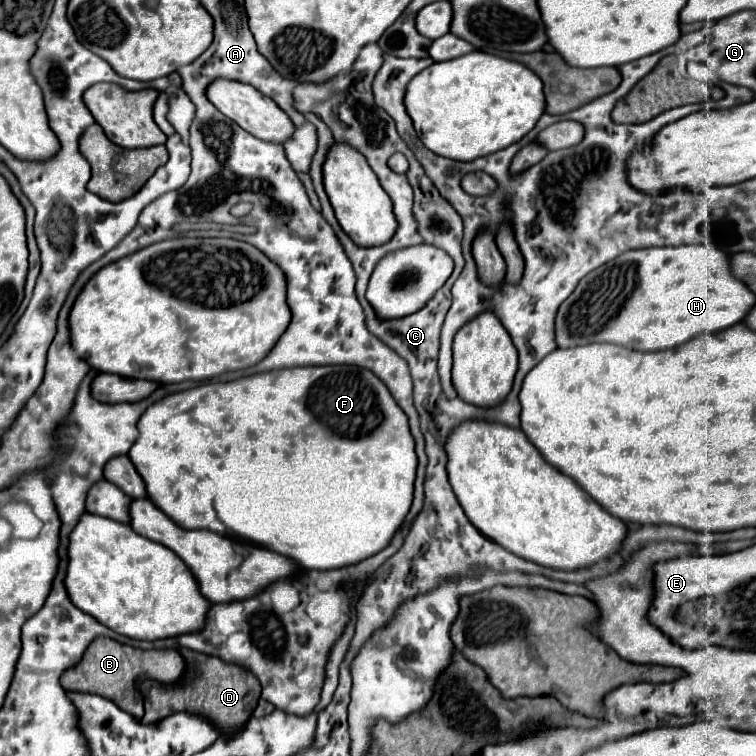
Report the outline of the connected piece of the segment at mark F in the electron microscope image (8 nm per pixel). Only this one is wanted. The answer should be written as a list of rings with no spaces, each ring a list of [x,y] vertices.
[[[310,366],[310,368],[286,368],[272,370],[226,384],[204,384],[184,392],[166,396],[164,400],[150,406],[138,422],[138,438],[128,452],[138,474],[146,482],[148,498],[170,516],[178,526],[186,530],[214,530],[218,534],[236,534],[258,542],[282,556],[294,558],[306,570],[336,570],[358,564],[380,550],[384,550],[396,530],[406,520],[412,494],[418,458],[414,452],[414,438],[408,428],[404,410],[396,404],[386,384],[370,370],[358,366]]]

